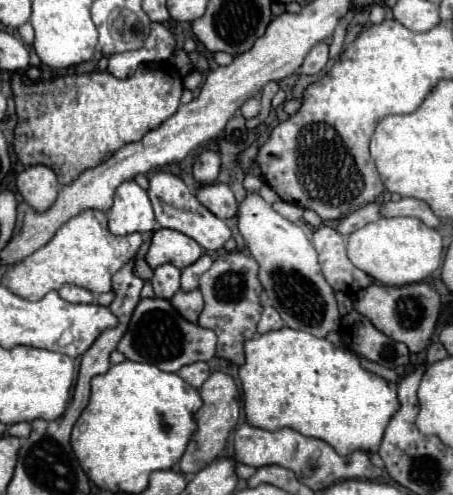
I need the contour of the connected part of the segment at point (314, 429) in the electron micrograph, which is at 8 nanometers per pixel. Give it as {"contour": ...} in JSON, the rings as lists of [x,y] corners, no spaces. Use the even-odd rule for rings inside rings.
{"contour":[[[287,326],[275,332],[259,334],[245,342],[245,362],[239,366],[239,380],[245,398],[245,422],[271,432],[279,428],[295,428],[297,432],[303,432],[303,436],[327,440],[327,444],[331,444],[341,456],[347,456],[353,450],[363,450],[369,454],[377,452],[387,428],[387,420],[399,408],[395,382],[387,384],[385,378],[365,370],[357,356],[349,350],[337,348],[325,338],[317,338],[309,332]]]}

